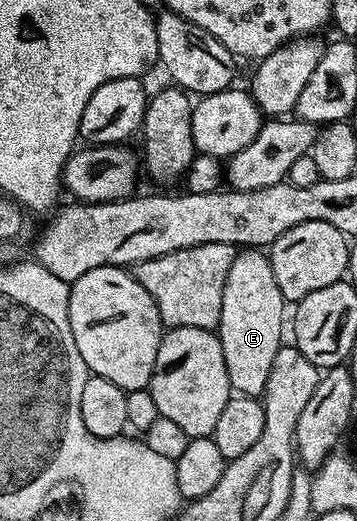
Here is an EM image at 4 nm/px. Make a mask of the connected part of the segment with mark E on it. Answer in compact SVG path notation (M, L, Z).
M257 248L238 251L223 286L222 307L217 335L223 348L230 387L236 393L258 397L264 393L275 354L283 345L283 312L287 309L264 251Z

